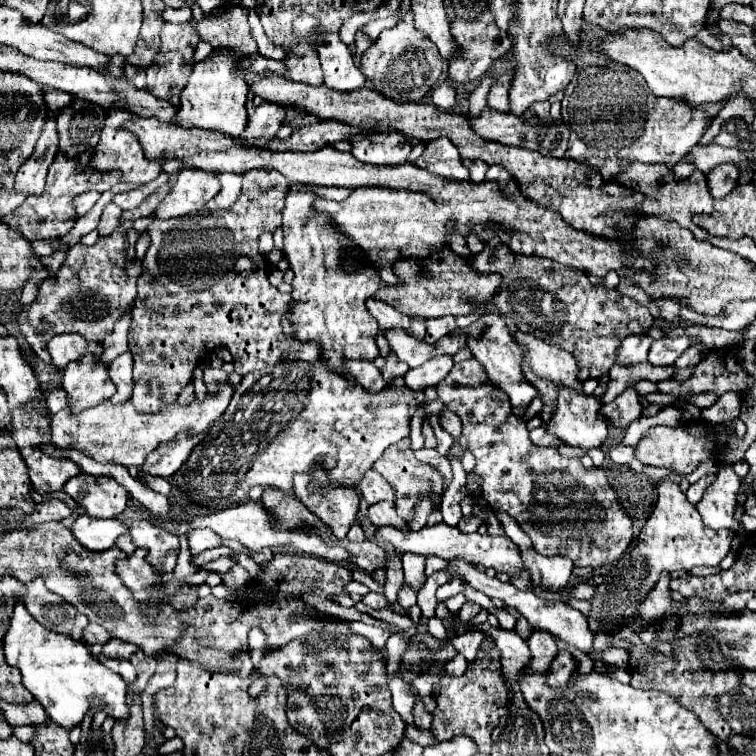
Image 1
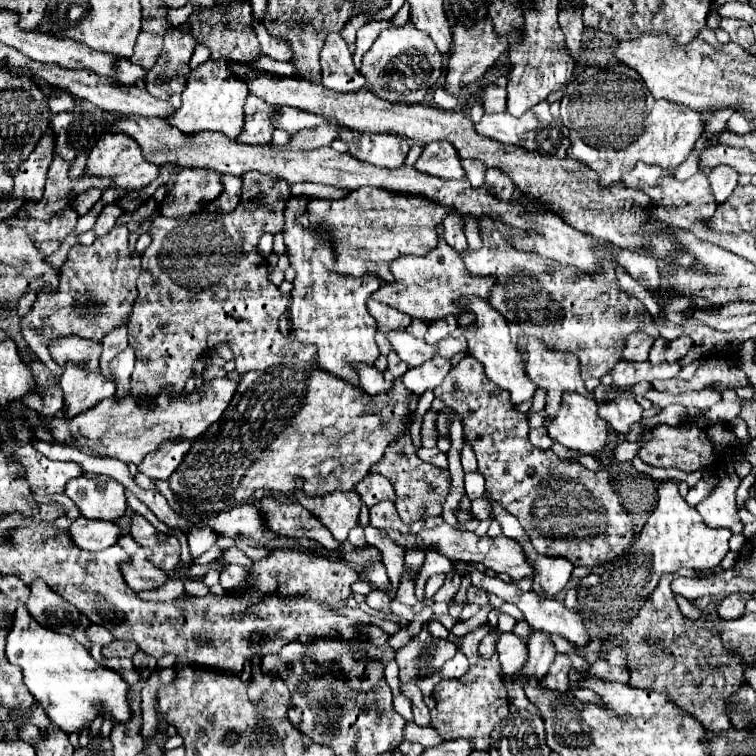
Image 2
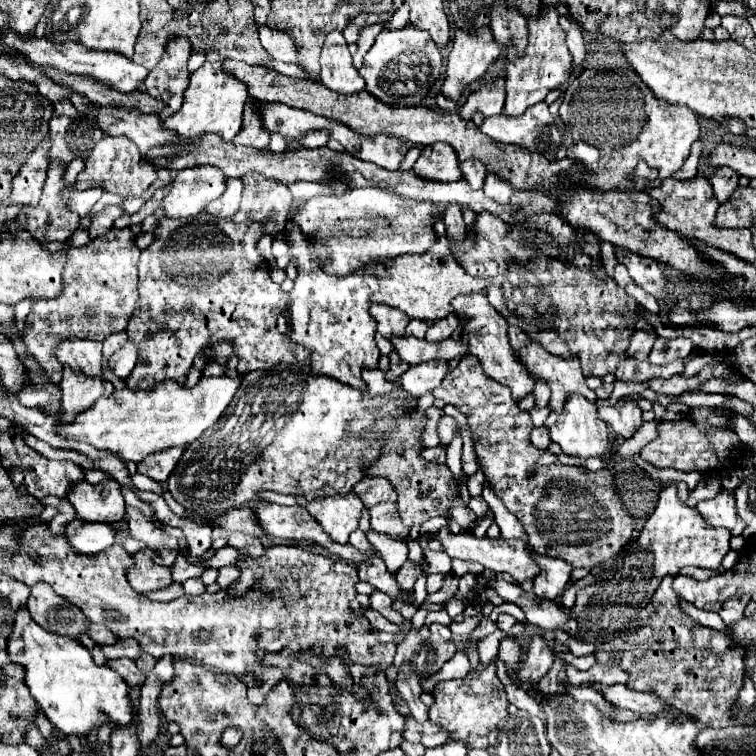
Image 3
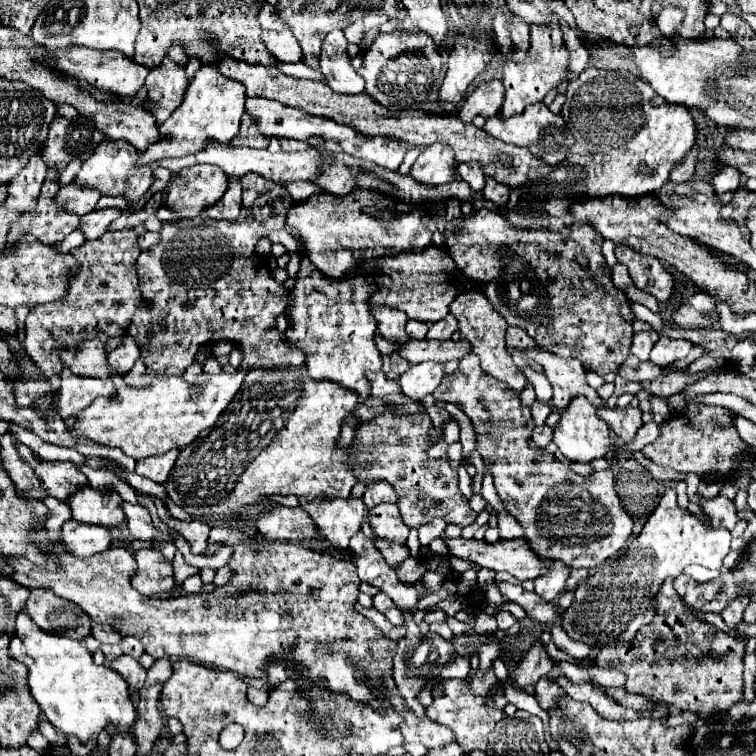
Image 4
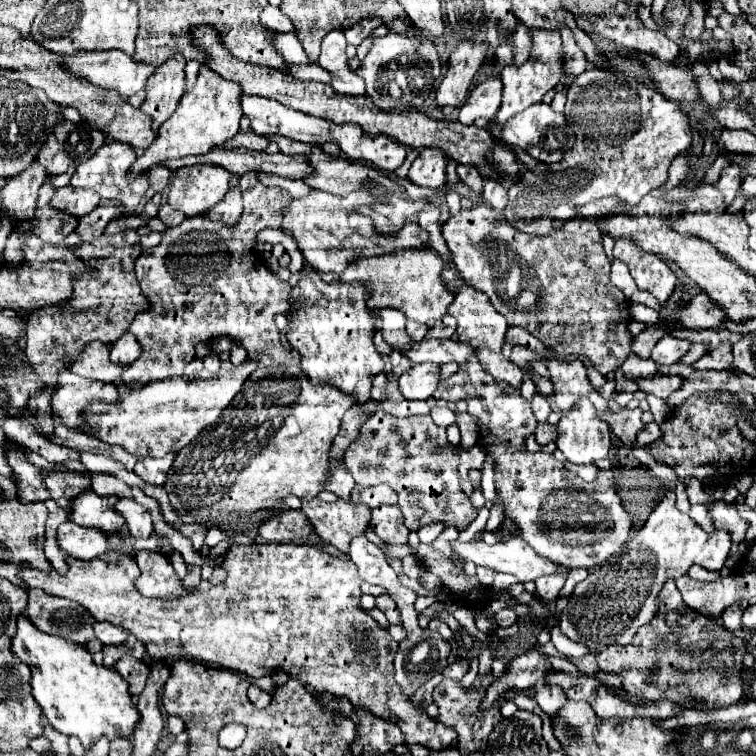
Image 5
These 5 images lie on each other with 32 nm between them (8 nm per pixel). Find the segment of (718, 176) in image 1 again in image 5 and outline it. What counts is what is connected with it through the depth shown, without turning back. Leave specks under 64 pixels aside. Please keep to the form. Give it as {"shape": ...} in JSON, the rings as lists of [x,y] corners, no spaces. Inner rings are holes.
{"shape":[[[728,166],[726,170],[722,170],[720,178],[716,180],[716,188],[722,190],[722,196],[726,198],[726,202],[730,204],[732,198],[736,196],[738,188],[740,188],[740,180],[742,180],[742,170],[738,166]]]}

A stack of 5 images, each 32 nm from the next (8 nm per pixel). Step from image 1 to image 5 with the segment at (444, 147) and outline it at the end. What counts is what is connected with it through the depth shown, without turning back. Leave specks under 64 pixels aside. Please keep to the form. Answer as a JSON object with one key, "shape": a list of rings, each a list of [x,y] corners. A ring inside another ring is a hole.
{"shape":[[[424,148],[412,162],[408,178],[418,186],[442,188],[448,182],[446,166],[452,158],[442,148]]]}

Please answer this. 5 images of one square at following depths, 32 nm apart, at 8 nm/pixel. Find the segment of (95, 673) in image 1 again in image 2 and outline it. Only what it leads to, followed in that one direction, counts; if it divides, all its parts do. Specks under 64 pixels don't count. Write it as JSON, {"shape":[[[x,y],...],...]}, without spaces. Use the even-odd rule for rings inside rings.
{"shape":[[[20,604],[14,612],[12,626],[6,636],[6,658],[10,664],[22,668],[26,688],[46,710],[52,724],[64,732],[82,730],[84,724],[90,724],[100,712],[114,722],[124,722],[132,716],[126,698],[128,684],[122,676],[98,664],[74,638],[52,632],[32,620],[24,604]]]}

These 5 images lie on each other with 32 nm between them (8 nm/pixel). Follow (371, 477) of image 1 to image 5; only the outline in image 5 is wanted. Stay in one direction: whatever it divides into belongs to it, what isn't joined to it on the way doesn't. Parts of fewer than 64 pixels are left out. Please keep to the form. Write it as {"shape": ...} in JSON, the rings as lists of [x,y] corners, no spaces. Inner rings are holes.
{"shape":[[[378,484],[378,486],[354,486],[352,490],[352,502],[364,502],[370,508],[376,508],[380,504],[396,504],[396,492],[388,484]]]}

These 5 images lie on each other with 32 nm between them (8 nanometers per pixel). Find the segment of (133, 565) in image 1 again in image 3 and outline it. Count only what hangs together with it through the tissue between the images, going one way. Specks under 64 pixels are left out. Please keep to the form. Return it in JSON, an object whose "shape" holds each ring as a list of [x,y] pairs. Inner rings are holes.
{"shape":[[[140,550],[134,554],[134,566],[126,570],[128,584],[138,592],[146,594],[152,590],[160,590],[172,582],[170,568],[158,566],[154,562],[154,552],[148,554],[148,550]]]}

